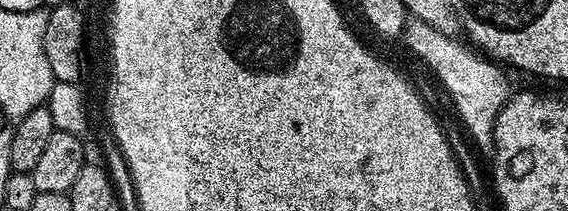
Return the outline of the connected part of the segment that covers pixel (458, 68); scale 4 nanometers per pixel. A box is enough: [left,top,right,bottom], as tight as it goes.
[405,20,512,147]

